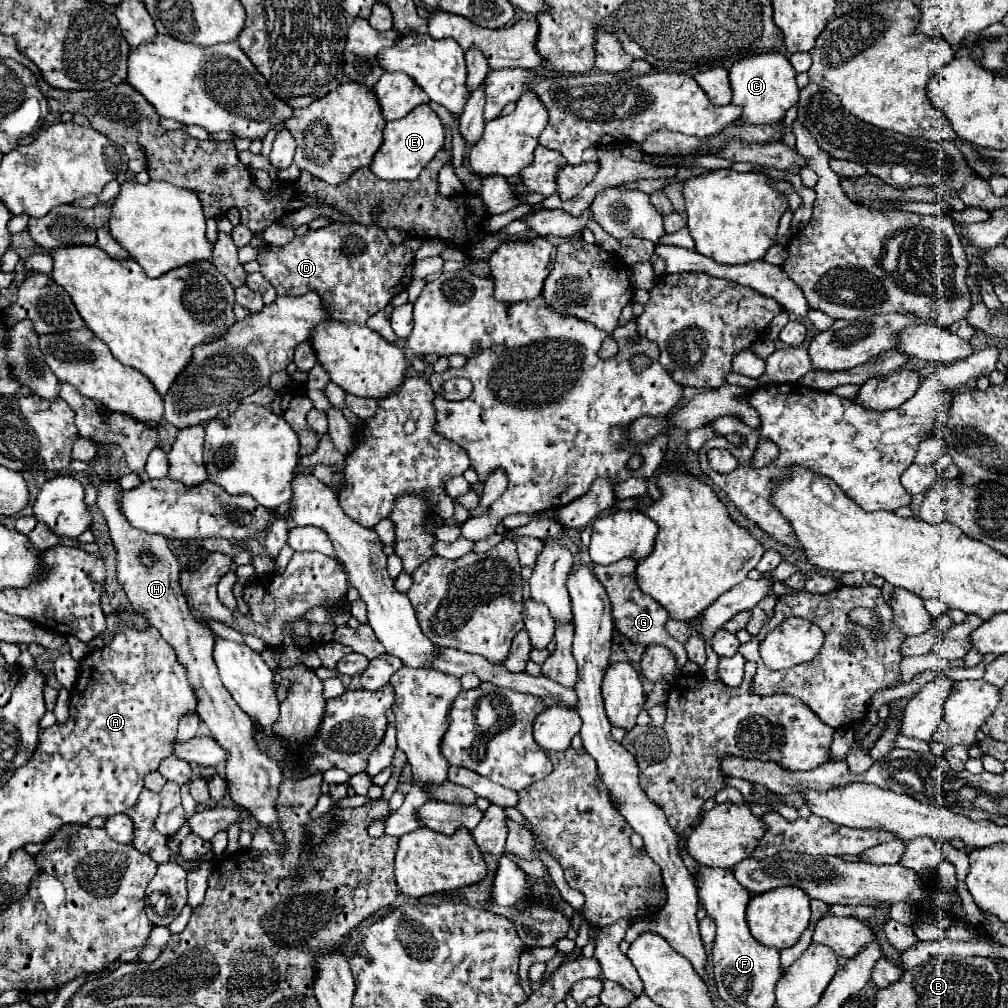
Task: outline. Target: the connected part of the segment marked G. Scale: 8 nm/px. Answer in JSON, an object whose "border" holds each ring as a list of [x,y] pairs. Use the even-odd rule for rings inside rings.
{"border":[[[621,559],[617,563],[611,565],[595,565],[593,571],[597,575],[597,579],[603,583],[609,599],[611,599],[611,615],[615,621],[615,627],[619,633],[623,633],[631,643],[649,647],[649,645],[663,645],[669,647],[677,659],[679,669],[683,669],[683,665],[687,663],[687,653],[685,647],[681,643],[677,643],[665,629],[665,623],[669,621],[669,613],[667,609],[663,609],[653,597],[643,595],[639,583],[637,583],[637,575],[635,575],[635,561],[633,559]]]}

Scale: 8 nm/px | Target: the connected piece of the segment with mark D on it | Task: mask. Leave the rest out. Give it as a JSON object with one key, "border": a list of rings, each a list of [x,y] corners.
{"border":[[[329,223],[315,231],[309,229],[283,247],[267,247],[257,255],[257,261],[277,295],[297,297],[317,291],[333,319],[357,325],[365,325],[371,315],[385,309],[413,279],[413,251],[389,243],[377,225]]]}

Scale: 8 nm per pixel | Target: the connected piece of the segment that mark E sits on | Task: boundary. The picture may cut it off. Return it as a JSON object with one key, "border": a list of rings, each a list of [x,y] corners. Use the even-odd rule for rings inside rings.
{"border":[[[419,105],[411,113],[407,113],[403,119],[391,121],[383,129],[383,147],[375,153],[371,169],[379,179],[399,181],[399,179],[415,179],[421,169],[435,157],[437,151],[443,149],[445,143],[445,129],[435,111],[429,109],[429,105]]]}

